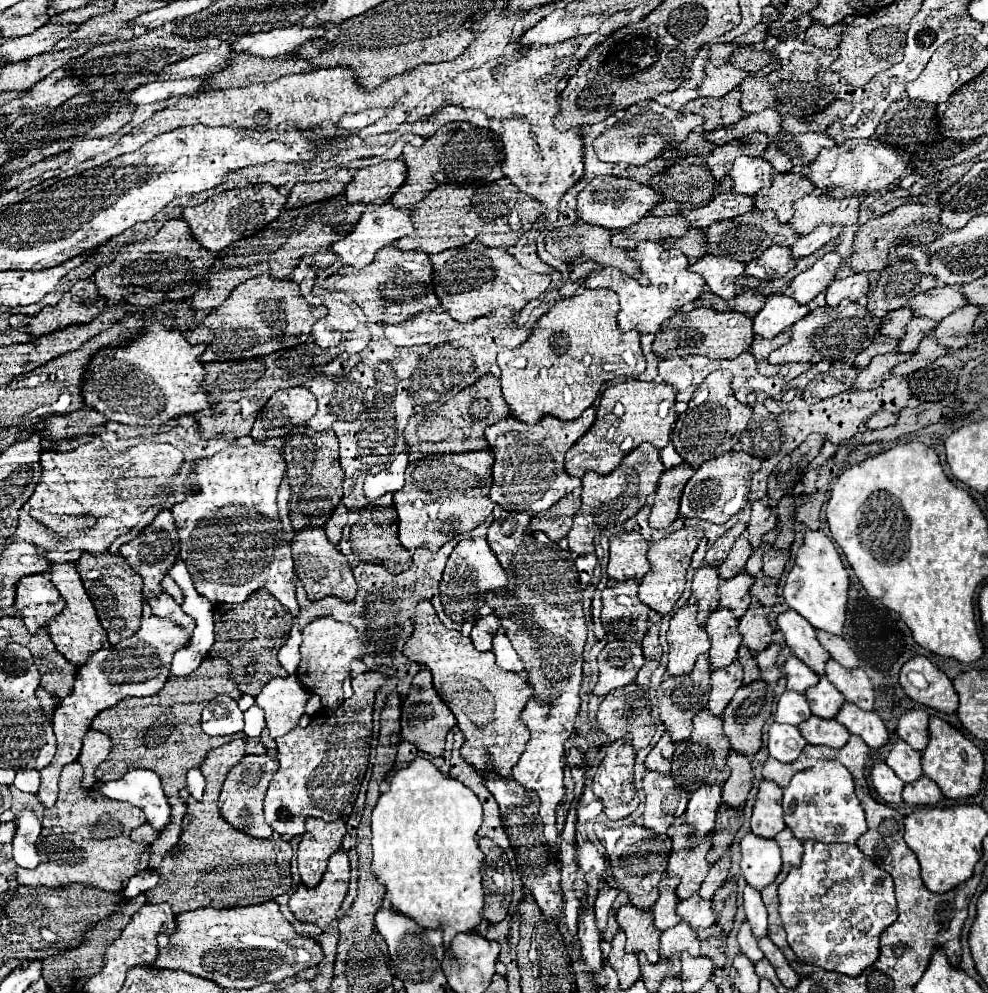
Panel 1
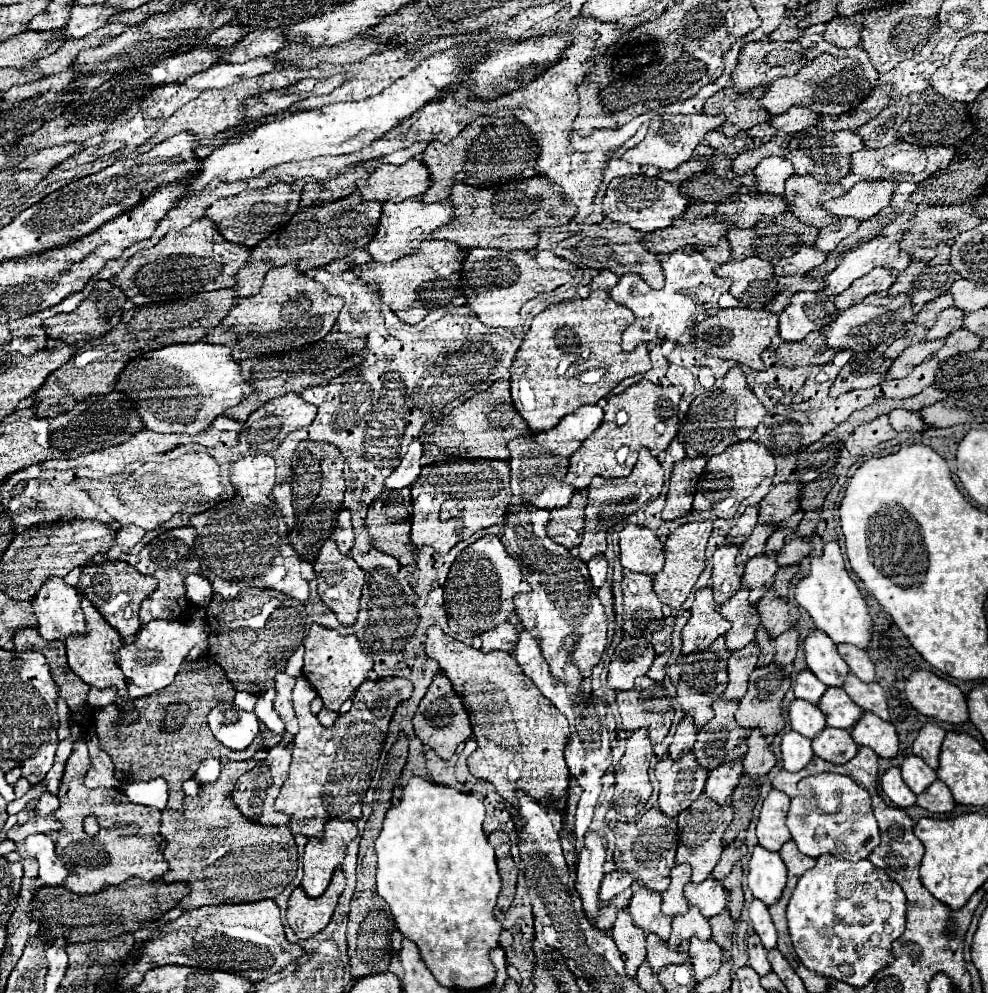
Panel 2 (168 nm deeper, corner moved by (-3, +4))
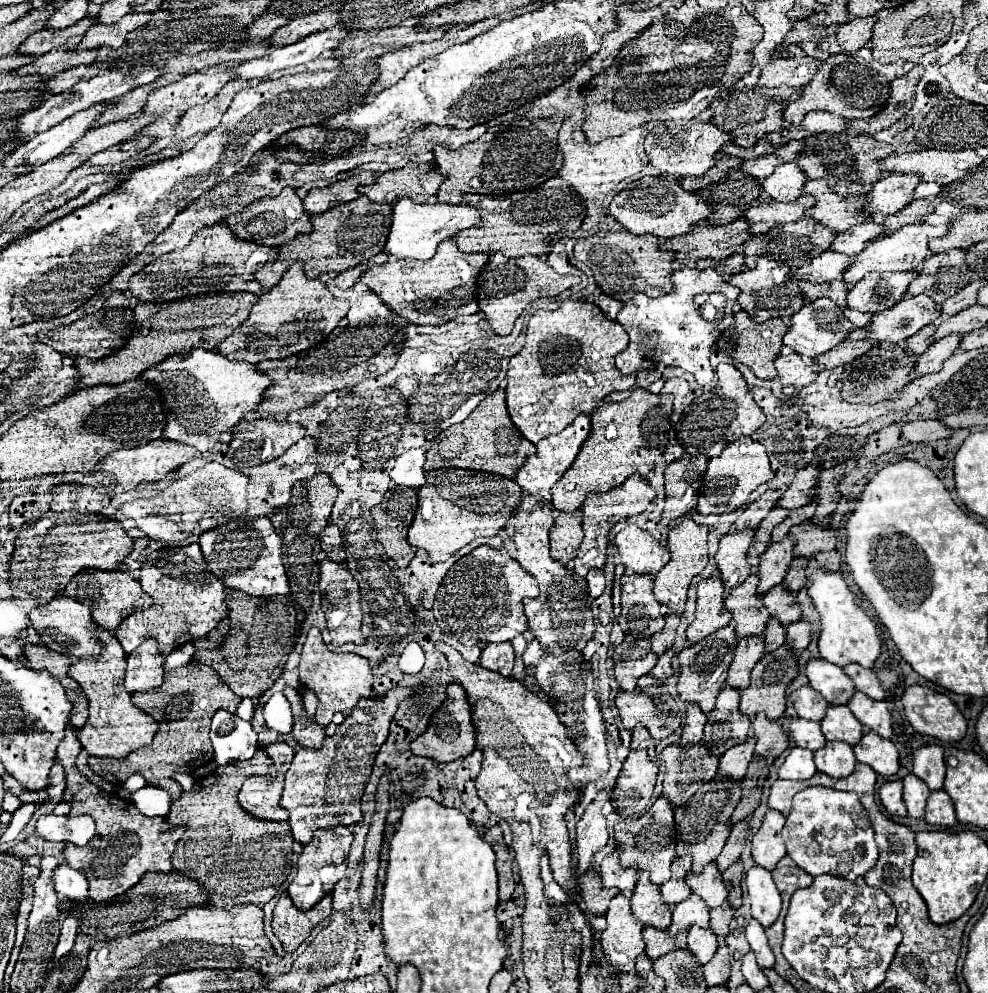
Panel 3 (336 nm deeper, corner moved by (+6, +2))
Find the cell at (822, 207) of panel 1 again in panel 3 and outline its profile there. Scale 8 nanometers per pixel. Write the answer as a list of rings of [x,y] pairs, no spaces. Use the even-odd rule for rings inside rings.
[[[889,174],[871,190],[871,202],[865,208],[871,208],[875,214],[891,214],[903,210],[909,202],[915,200],[915,188],[921,182],[917,174]]]

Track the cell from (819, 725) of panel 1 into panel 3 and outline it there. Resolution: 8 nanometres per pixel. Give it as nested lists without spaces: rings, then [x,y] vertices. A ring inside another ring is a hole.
[[[827,742],[825,748],[815,752],[815,764],[817,770],[831,776],[831,778],[845,778],[855,770],[855,754],[849,744],[839,742]]]

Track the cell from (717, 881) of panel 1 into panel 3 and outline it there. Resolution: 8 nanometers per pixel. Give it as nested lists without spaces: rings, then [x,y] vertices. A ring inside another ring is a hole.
[[[741,820],[741,822],[737,822],[737,824],[733,826],[731,836],[729,836],[723,852],[721,852],[721,854],[717,856],[717,860],[715,860],[715,862],[717,862],[717,868],[719,868],[721,872],[727,870],[727,866],[731,866],[731,864],[735,864],[735,862],[739,860],[739,856],[741,856],[741,852],[743,852],[743,848],[745,848],[745,842],[747,842],[747,830],[749,830],[747,820]]]

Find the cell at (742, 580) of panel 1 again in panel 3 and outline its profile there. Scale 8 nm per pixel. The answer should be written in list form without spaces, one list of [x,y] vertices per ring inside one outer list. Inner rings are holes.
[[[787,536],[779,542],[773,542],[765,554],[761,554],[761,564],[759,564],[759,586],[757,592],[765,594],[767,590],[771,590],[773,586],[781,584],[793,556],[793,546],[795,546],[795,538]]]

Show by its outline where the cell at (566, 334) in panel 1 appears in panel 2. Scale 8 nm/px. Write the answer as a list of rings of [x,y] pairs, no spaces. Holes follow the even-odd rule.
[[[594,290],[584,300],[552,304],[532,320],[532,326],[510,366],[510,392],[514,406],[532,432],[550,430],[562,416],[608,396],[626,376],[644,374],[652,368],[644,342],[632,352],[626,352],[620,346],[620,334],[632,322],[632,310],[614,302],[604,290]],[[584,372],[600,372],[600,376],[590,382],[584,378]]]

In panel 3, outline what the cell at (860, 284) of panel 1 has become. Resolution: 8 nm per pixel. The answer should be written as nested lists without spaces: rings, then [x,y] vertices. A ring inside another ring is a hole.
[[[871,272],[849,290],[849,308],[859,312],[883,312],[903,298],[919,272]]]

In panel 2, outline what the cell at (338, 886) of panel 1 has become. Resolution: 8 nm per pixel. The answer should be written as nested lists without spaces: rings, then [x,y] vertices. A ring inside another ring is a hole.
[[[336,868],[330,880],[330,886],[322,896],[312,898],[300,886],[292,890],[288,900],[286,920],[298,938],[310,938],[330,922],[336,902],[344,892],[344,886],[346,886],[344,872],[342,868]]]

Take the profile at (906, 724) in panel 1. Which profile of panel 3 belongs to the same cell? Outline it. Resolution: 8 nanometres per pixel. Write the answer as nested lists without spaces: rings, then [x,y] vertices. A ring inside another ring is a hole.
[[[923,746],[913,754],[913,774],[919,776],[929,790],[943,790],[945,758],[941,746]]]

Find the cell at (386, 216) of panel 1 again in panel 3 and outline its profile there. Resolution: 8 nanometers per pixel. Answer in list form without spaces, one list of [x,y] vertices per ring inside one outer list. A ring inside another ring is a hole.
[[[399,200],[393,206],[393,224],[391,224],[391,232],[389,232],[389,240],[385,244],[383,252],[389,252],[395,258],[415,258],[415,260],[429,260],[433,258],[433,254],[437,252],[437,246],[447,240],[453,238],[457,232],[471,228],[471,226],[479,226],[481,224],[481,214],[477,208],[469,206],[469,204],[443,204],[443,202],[435,202],[435,204],[415,204],[413,200]]]

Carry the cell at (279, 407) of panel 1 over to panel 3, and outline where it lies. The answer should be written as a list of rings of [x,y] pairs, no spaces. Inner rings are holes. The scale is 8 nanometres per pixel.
[[[257,418],[241,426],[243,432],[233,430],[229,444],[229,460],[239,468],[259,466],[285,454],[293,444],[305,436],[305,428],[293,422],[269,422]]]

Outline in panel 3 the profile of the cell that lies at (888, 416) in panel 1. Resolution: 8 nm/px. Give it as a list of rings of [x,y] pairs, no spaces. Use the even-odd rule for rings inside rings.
[[[917,420],[903,426],[903,436],[909,442],[933,442],[941,438],[951,438],[955,430],[947,428],[941,420]]]

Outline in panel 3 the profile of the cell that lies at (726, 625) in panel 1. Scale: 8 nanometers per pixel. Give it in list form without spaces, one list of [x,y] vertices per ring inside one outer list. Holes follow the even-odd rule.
[[[751,574],[741,586],[733,588],[725,598],[725,608],[733,612],[733,626],[739,638],[763,634],[769,622],[769,612],[763,598],[757,594],[759,576]]]

